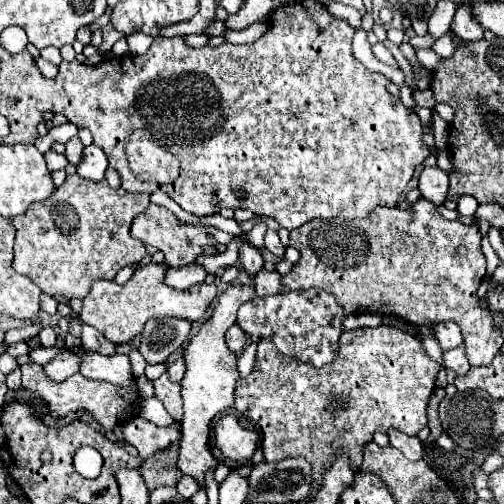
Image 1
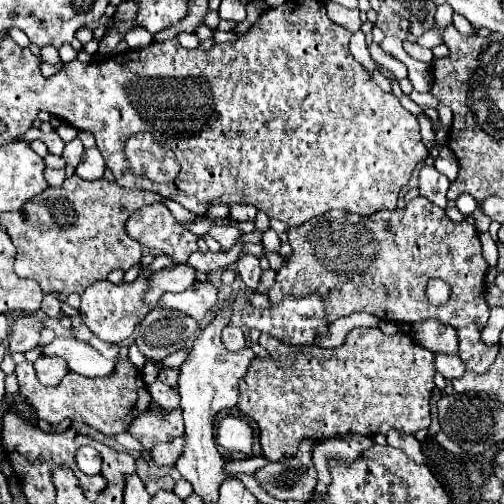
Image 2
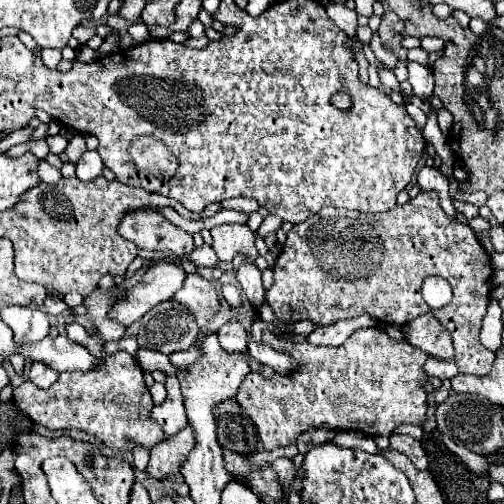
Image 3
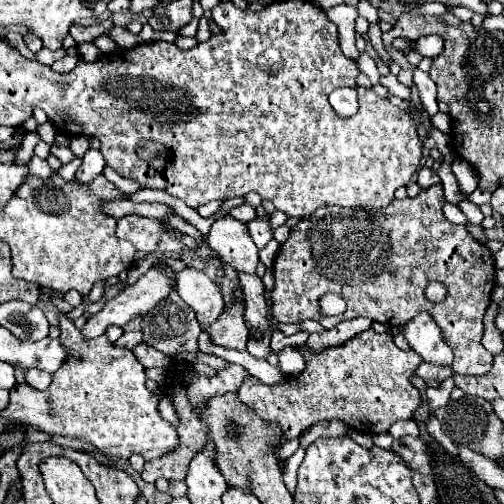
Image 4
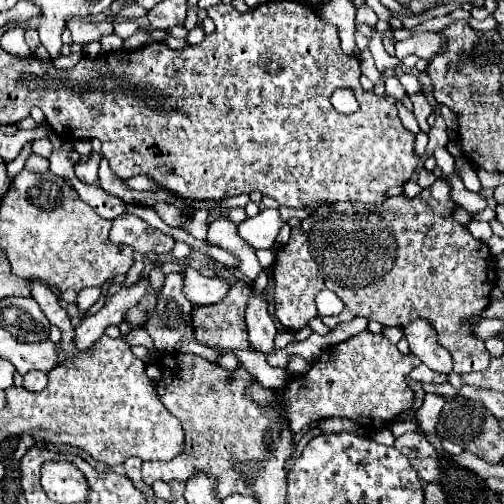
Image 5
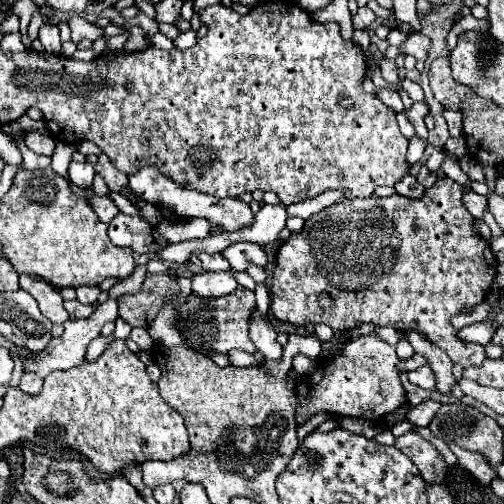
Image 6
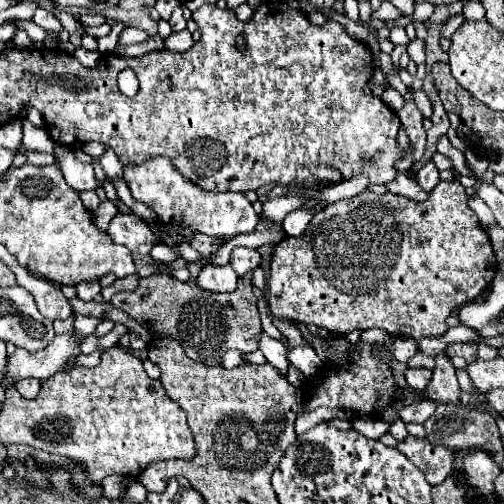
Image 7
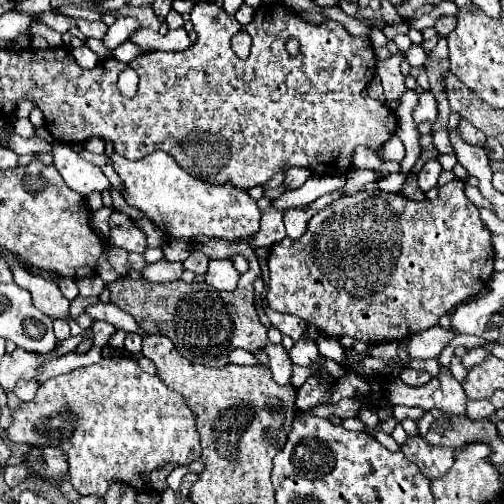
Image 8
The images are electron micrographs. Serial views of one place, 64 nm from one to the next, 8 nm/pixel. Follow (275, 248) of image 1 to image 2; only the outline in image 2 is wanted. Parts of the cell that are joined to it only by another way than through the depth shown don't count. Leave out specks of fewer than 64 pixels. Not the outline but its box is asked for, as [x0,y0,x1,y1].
[262,228,280,252]

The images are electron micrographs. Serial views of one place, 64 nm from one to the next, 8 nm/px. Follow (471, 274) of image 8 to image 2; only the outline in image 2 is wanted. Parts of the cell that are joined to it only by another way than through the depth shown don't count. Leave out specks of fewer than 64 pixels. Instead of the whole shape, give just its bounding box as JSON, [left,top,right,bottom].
[268,196,498,374]

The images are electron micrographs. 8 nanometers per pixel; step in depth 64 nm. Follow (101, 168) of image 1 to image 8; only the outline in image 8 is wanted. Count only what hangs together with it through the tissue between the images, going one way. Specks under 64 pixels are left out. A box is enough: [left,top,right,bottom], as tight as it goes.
[54,142,110,196]

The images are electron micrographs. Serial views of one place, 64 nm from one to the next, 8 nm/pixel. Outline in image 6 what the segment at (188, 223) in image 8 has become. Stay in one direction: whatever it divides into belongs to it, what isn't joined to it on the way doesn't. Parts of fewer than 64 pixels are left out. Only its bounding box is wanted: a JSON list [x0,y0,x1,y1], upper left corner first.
[128,166,254,234]

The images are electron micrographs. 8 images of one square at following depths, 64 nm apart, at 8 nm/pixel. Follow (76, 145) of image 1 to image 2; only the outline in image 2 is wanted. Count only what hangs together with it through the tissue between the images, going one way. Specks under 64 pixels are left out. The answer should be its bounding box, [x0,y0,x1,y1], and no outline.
[62,136,84,166]

